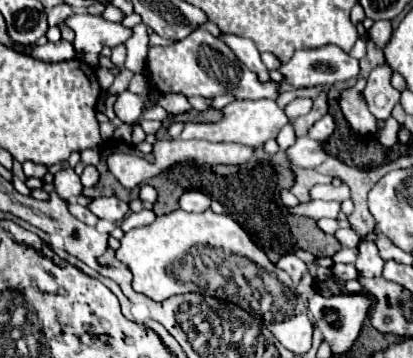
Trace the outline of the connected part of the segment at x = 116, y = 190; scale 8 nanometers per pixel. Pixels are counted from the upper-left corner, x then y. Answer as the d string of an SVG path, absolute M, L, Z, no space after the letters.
M102 151L102 159L100 163L96 165L98 171L100 171L100 181L90 187L90 189L84 189L84 195L90 195L90 197L118 197L118 199L129 203L130 201L139 198L139 188L133 190L126 190L108 171L106 167L106 151Z

